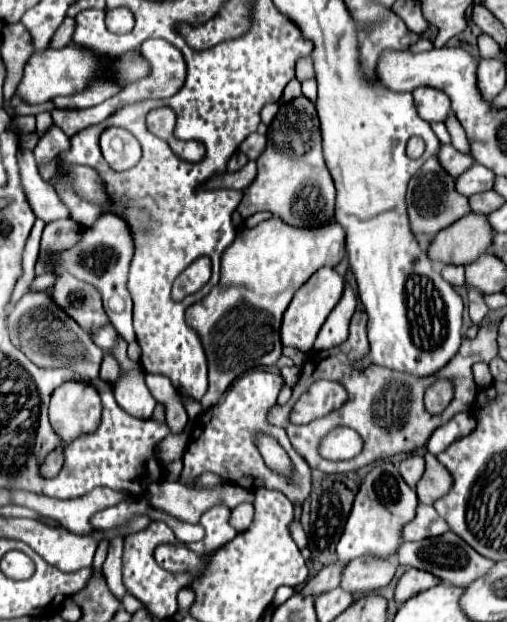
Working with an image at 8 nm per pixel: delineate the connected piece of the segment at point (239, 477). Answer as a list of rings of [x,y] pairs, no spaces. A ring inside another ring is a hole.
[[[251,370],[243,376],[239,376],[229,386],[229,390],[223,394],[223,402],[219,400],[217,406],[213,406],[211,410],[205,410],[195,420],[195,426],[191,428],[191,434],[189,434],[191,440],[183,454],[183,470],[181,470],[179,482],[183,486],[195,486],[203,472],[213,472],[219,478],[223,478],[223,482],[231,482],[245,490],[257,490],[261,486],[269,488],[269,490],[281,490],[293,504],[303,504],[305,498],[311,494],[309,466],[289,444],[285,430],[275,428],[275,426],[267,424],[267,420],[265,420],[267,410],[277,402],[277,394],[279,394],[281,386],[283,386],[281,374],[267,372],[267,370]],[[257,434],[269,434],[283,446],[283,450],[289,454],[289,458],[293,460],[293,466],[295,466],[293,482],[287,482],[285,478],[273,474],[265,466],[265,462],[257,450]]]

